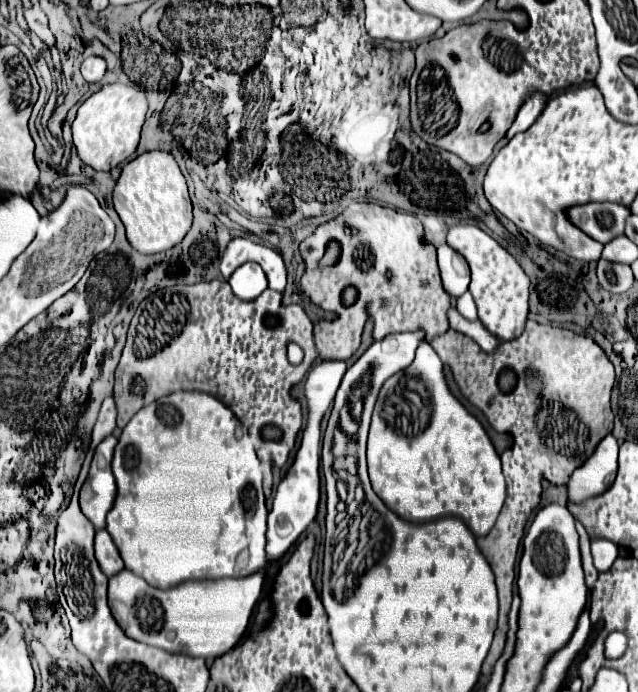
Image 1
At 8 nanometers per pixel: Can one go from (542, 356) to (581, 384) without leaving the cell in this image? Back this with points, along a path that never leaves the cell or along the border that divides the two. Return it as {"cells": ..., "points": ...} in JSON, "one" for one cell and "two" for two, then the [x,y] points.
{"cells":"one","points":[[561,376]]}

